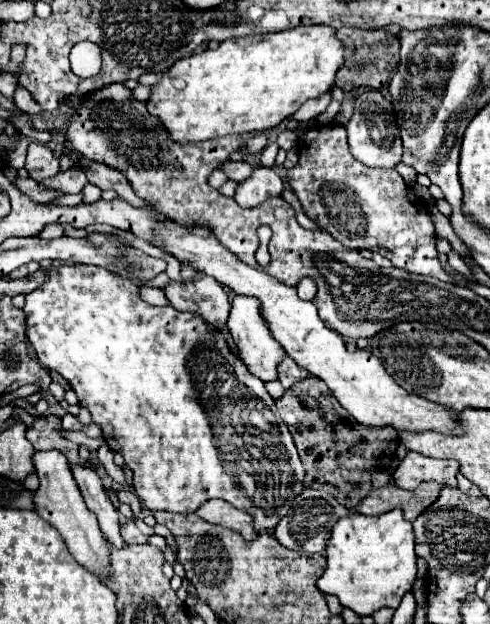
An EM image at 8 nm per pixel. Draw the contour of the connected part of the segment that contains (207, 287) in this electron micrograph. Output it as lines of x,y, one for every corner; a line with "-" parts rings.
202,277
194,283
170,283
164,287
170,305
178,311
198,313
208,325
222,331
226,329
230,299
222,285
212,277

